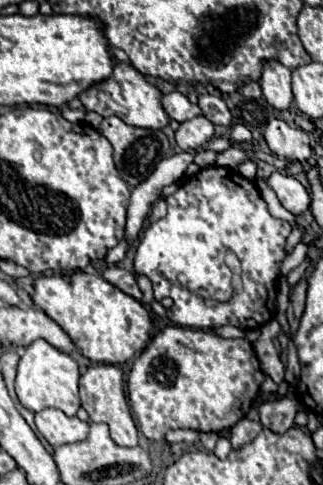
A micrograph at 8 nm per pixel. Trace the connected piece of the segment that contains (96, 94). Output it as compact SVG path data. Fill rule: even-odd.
M115 62L113 76L101 84L87 88L79 98L87 110L93 110L101 116L111 116L111 114L115 116L117 114L129 126L163 130L169 124L169 116L165 114L165 110L159 102L161 92L153 84L149 84L141 72L137 72L133 66L127 66L123 62Z

